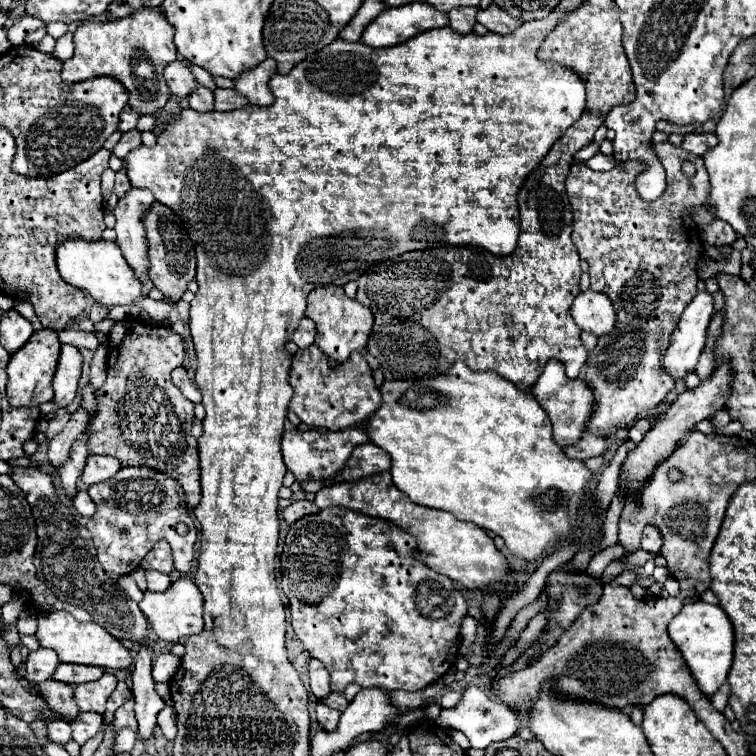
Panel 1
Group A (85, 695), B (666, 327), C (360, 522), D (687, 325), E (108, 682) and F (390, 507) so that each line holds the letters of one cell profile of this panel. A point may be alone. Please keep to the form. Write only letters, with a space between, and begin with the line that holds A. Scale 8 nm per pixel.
A E
B
C
D
F

